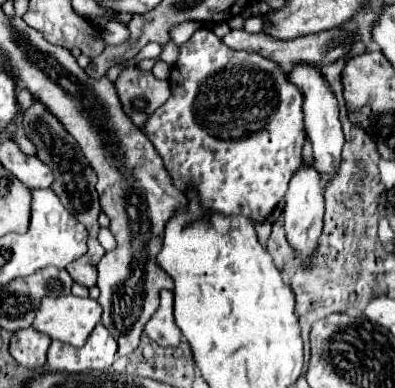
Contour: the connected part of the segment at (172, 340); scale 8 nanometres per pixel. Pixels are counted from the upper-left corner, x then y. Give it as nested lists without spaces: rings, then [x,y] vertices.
[[[162,291],[160,307],[144,327],[144,333],[162,347],[176,347],[182,337],[180,329],[174,323],[174,317],[172,317],[172,299],[174,299],[172,291]]]

